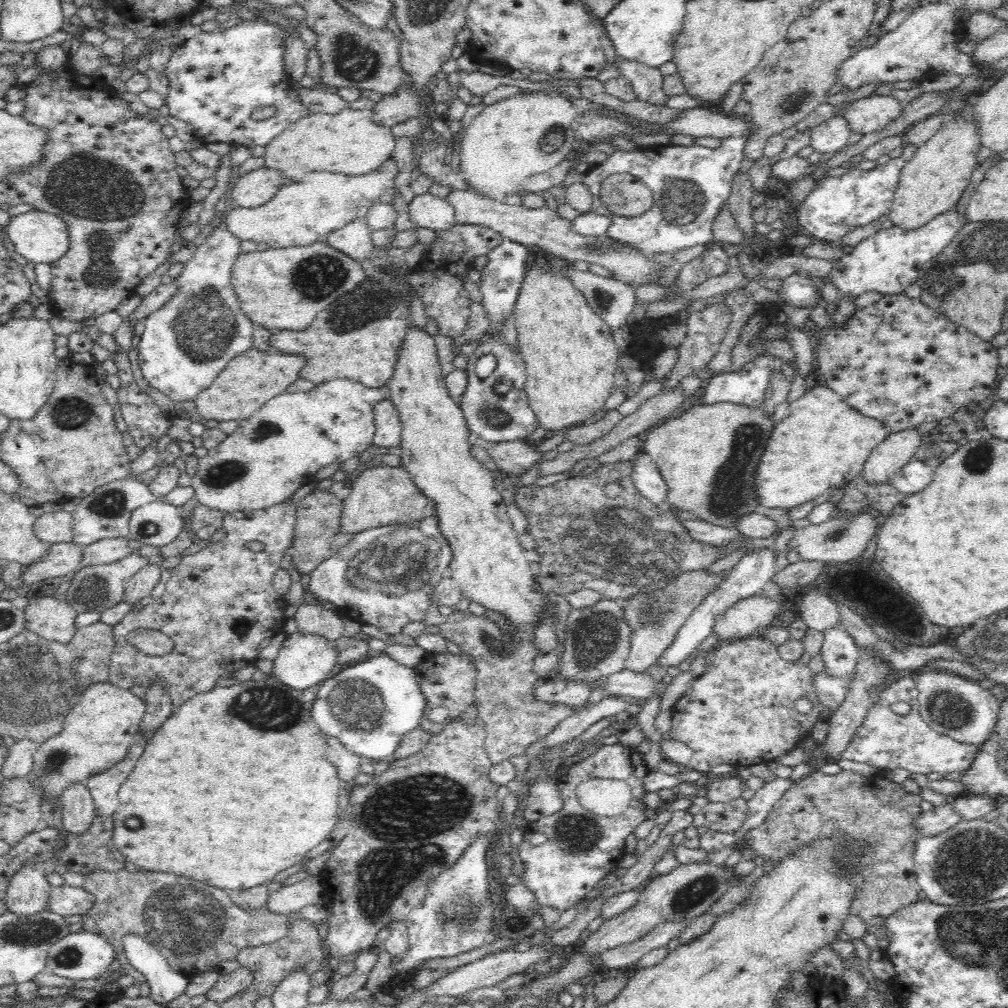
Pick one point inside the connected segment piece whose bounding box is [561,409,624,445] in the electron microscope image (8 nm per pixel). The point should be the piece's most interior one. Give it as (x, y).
(581, 434)

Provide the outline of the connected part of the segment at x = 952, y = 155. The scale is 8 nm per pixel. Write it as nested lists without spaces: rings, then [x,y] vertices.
[[[956,115],[944,121],[940,130],[916,149],[914,156],[904,165],[900,173],[888,214],[894,226],[905,230],[922,228],[936,216],[946,214],[948,210],[955,208],[964,190],[970,186],[972,172],[978,164],[976,153],[980,150],[980,146],[982,146],[980,129],[973,116],[966,120]]]

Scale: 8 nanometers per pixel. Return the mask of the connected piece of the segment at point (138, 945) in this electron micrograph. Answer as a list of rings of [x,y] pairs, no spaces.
[[[130,933],[123,938],[123,947],[129,964],[144,975],[148,983],[152,1000],[166,1005],[178,996],[182,996],[191,979],[175,972],[152,943],[140,935]]]

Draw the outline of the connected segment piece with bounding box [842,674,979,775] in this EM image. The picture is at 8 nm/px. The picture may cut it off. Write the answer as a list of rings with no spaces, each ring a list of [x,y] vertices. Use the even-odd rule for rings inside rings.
[[[907,674],[891,686],[881,688],[872,696],[873,706],[869,709],[863,726],[858,728],[850,745],[844,750],[842,758],[866,763],[878,770],[884,769],[889,772],[897,768],[926,775],[933,772],[946,775],[968,771],[978,755],[979,748],[966,742],[958,742],[950,736],[932,730],[930,725],[921,718],[918,696],[916,680],[912,674]],[[898,702],[908,703],[912,707],[908,716],[899,716],[892,712],[892,704]]]

